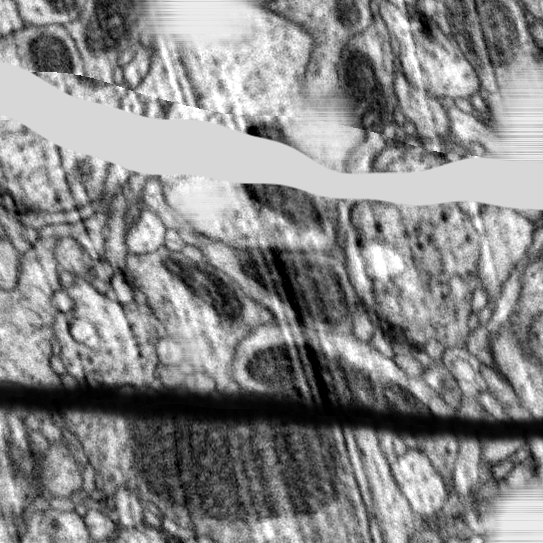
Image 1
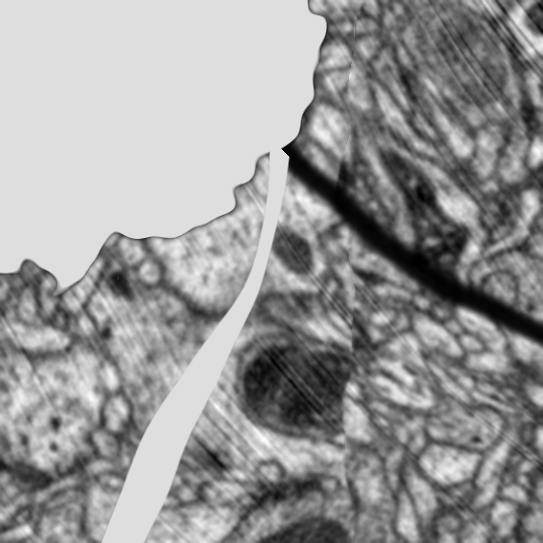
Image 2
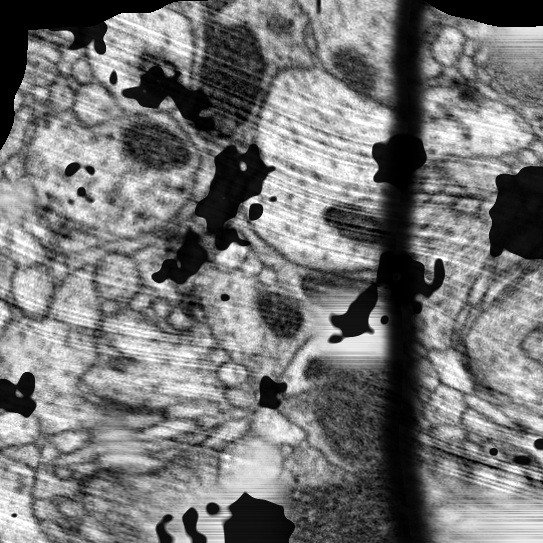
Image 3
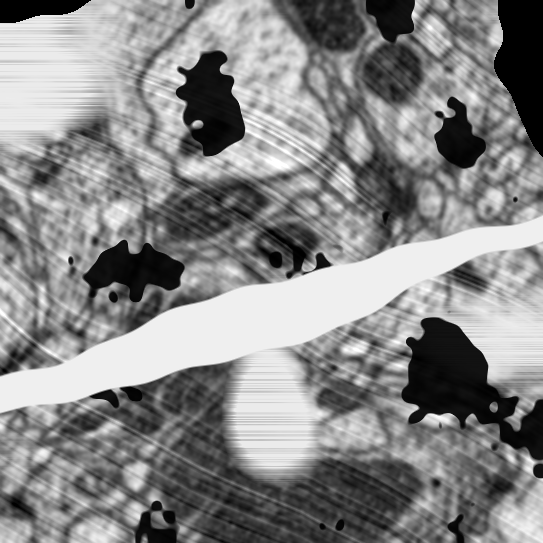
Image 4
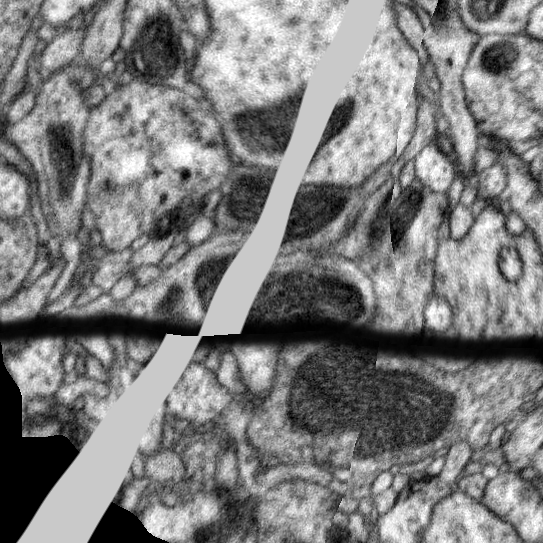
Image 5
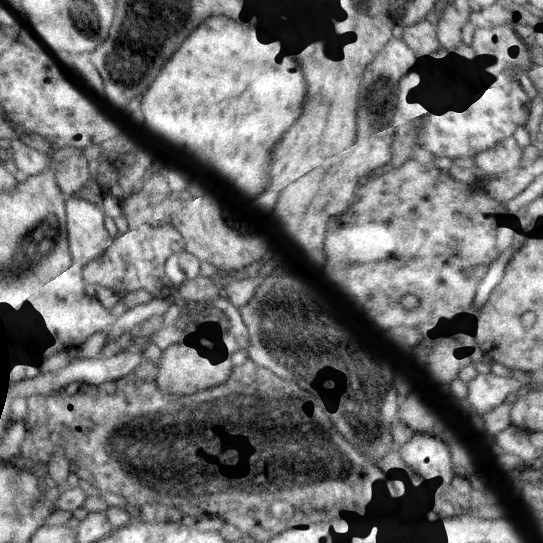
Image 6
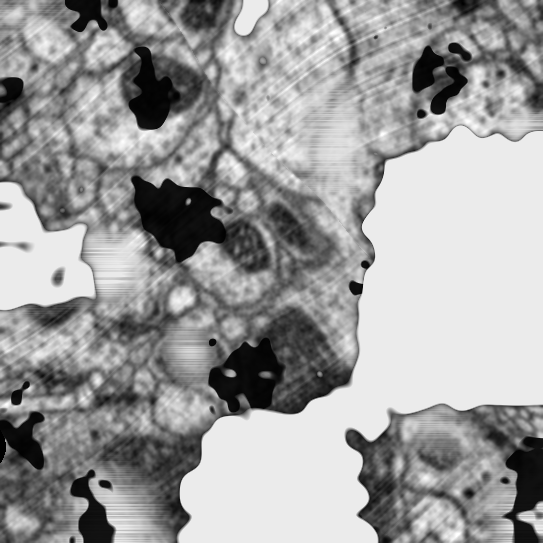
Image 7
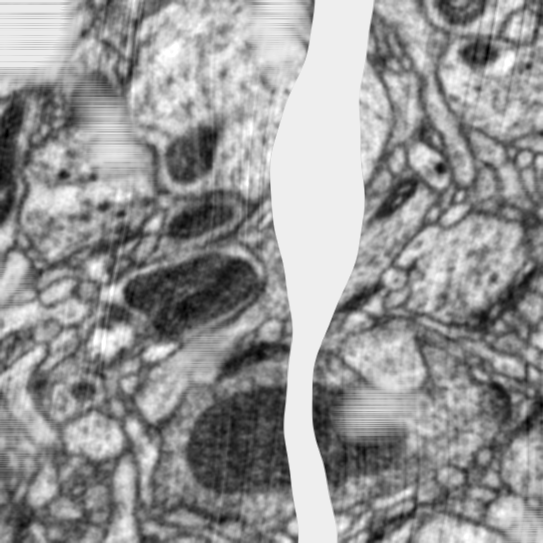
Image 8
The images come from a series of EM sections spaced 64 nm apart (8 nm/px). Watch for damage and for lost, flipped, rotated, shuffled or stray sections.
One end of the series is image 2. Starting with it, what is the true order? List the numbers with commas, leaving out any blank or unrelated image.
2, 8, 5, 1, 3, 4, 6, 7

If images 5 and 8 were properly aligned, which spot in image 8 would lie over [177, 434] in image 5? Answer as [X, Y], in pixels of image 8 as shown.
[70, 479]

